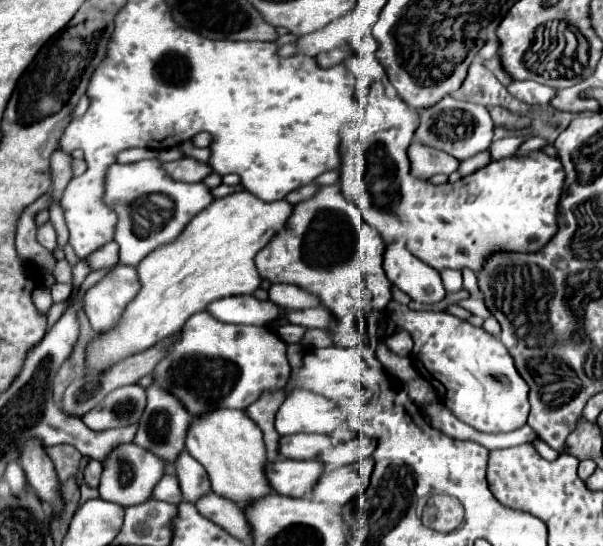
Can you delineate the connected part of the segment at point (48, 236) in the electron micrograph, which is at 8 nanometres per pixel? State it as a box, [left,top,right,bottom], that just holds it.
[38,221,57,252]

